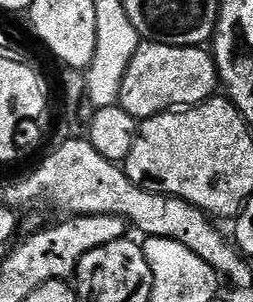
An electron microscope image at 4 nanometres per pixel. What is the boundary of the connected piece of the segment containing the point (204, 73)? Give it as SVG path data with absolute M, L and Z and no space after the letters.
M142 40L131 63L127 63L127 75L123 75L123 87L119 104L127 115L143 122L148 117L168 113L174 107L188 107L203 103L219 89L217 62L212 52L200 45L168 45L158 41Z

